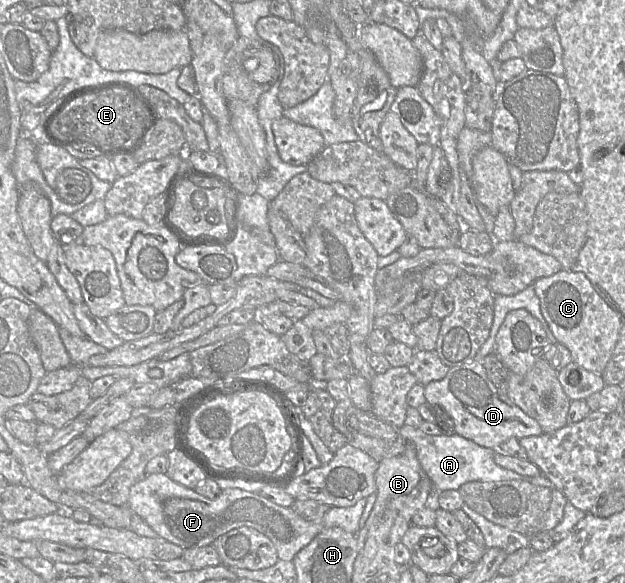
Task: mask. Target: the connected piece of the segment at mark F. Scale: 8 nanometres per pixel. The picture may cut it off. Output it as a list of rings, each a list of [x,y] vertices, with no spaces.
[[[164,473],[145,475],[131,487],[128,500],[128,507],[161,538],[183,549],[210,545],[228,531],[246,526],[267,536],[273,542],[278,558],[284,561],[292,561],[324,528],[339,527],[348,533],[357,534],[365,505],[366,499],[361,499],[351,507],[330,507],[320,521],[308,521],[290,507],[280,506],[254,492],[225,488],[218,497],[209,499],[195,489],[173,481]]]

